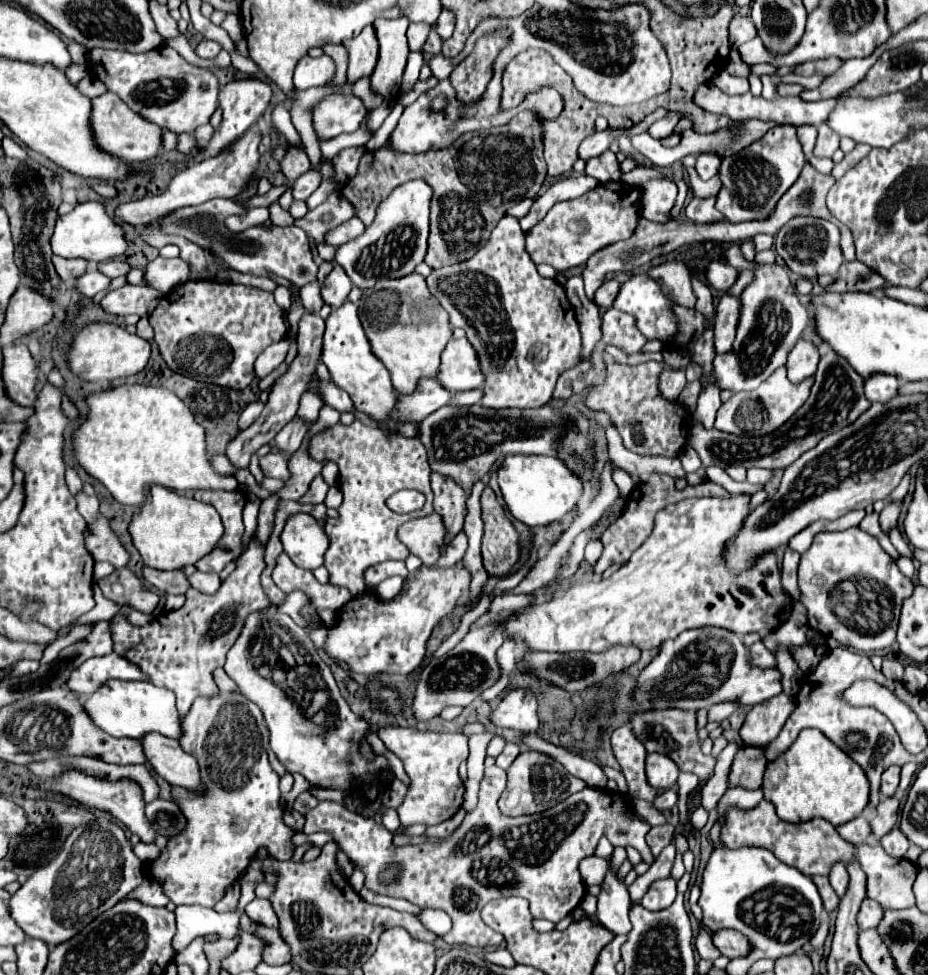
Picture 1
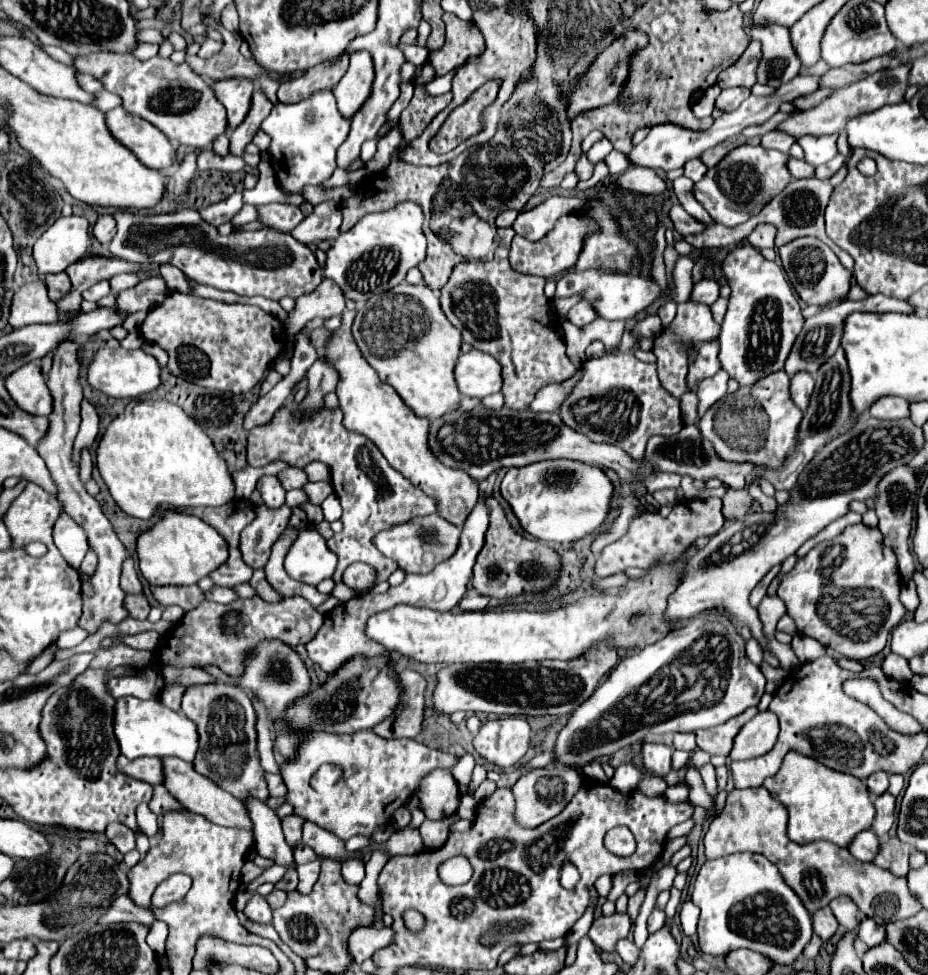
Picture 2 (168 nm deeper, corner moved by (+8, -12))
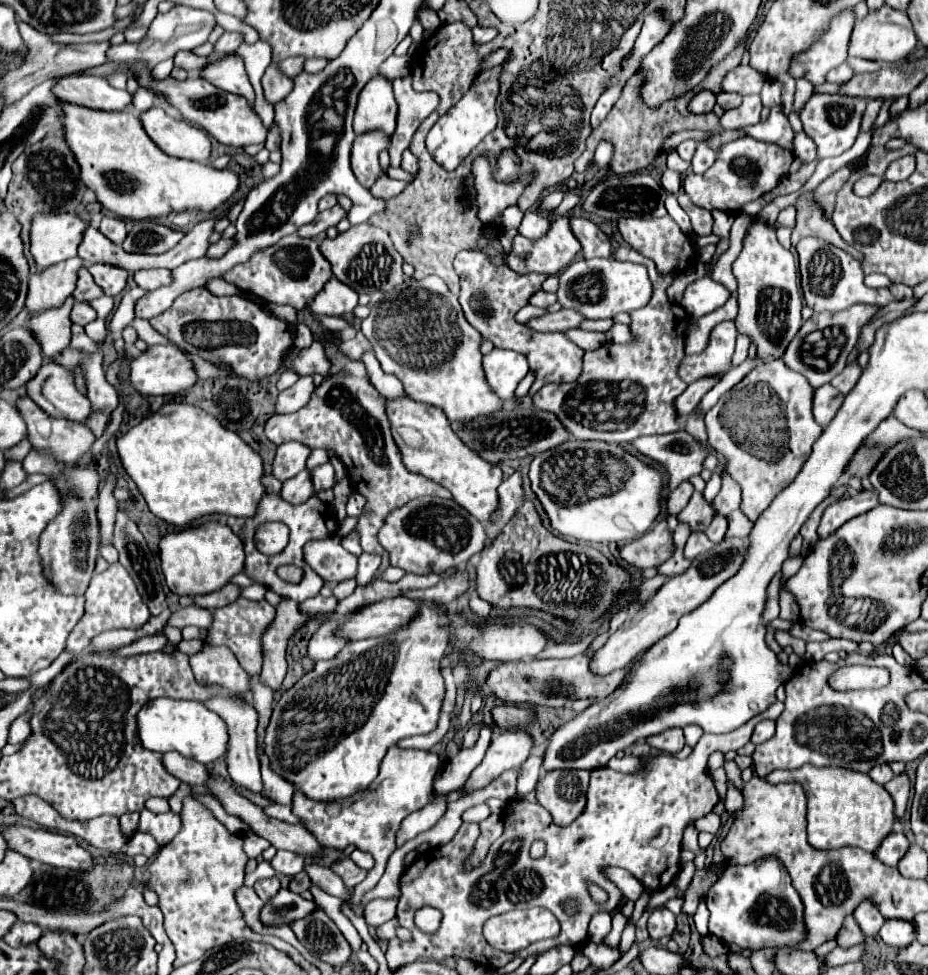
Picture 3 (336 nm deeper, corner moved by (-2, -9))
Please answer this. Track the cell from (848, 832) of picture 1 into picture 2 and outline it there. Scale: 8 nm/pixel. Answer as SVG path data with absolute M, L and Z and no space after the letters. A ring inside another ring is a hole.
M866 830L866 832L860 832L854 842L850 844L850 854L854 858L858 858L860 862L872 862L878 854L878 848L880 848L880 840L878 836L874 836L874 832Z

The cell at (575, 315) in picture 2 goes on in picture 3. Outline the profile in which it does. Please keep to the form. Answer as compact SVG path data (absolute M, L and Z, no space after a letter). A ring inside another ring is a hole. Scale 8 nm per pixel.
M560 309L556 313L548 313L540 319L530 319L528 327L532 327L534 331L542 331L542 333L550 333L550 331L566 331L572 327L580 327L580 323L586 317L580 317L580 313L576 313L576 309Z

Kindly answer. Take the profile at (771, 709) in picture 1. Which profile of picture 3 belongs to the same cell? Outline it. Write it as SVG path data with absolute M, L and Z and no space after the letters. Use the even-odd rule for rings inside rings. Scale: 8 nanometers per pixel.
M760 721L752 733L752 743L760 745L768 739L772 739L776 733L776 721Z

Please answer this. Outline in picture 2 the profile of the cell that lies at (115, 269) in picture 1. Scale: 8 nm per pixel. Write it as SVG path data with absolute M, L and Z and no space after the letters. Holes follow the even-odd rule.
M118 274L110 280L110 286L114 292L122 292L122 290L128 290L132 286L136 286L140 282L140 278L136 274Z

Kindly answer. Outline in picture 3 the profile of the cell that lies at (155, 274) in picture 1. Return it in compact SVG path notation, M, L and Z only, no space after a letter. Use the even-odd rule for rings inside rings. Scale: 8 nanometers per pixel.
M140 287L128 289L124 293L124 297L122 297L122 301L120 301L120 305L118 305L112 321L110 321L110 329L112 331L122 331L126 325L132 323L132 319L134 319L134 307L136 307L136 301L140 297L144 297L144 289L140 289Z

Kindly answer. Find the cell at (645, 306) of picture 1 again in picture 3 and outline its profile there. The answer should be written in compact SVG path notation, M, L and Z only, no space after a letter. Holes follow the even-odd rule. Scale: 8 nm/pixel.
M580 259L566 267L560 275L558 301L562 307L578 309L588 319L612 319L622 311L632 311L646 305L652 297L652 283L644 265L608 259Z

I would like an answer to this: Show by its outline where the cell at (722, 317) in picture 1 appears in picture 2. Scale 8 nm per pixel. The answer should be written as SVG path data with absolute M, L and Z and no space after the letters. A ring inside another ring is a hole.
M702 344L702 348L698 348L698 356L694 358L694 362L688 368L688 376L686 376L688 390L696 392L698 382L708 376L714 376L718 370L720 370L718 344Z

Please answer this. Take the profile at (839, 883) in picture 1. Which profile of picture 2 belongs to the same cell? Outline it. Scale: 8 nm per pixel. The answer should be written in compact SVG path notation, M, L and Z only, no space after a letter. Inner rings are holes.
M840 896L838 900L830 902L830 908L832 908L832 912L840 924L840 932L858 932L860 910L850 898Z

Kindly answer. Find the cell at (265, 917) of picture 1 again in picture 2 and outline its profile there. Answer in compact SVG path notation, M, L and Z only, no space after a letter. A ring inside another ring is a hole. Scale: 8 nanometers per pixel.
M254 892L252 898L248 900L248 904L244 908L244 914L254 922L262 922L262 924L272 922L272 908L268 906L266 898L260 896L258 892Z

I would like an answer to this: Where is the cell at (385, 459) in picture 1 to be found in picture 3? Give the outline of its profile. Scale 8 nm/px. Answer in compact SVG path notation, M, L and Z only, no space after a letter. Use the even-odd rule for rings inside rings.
M326 339L326 353L332 361L330 377L326 377L322 385L314 389L304 409L290 415L272 415L264 425L264 433L274 445L282 445L284 441L300 441L310 449L320 447L326 451L334 451L334 455L346 465L352 491L366 497L364 511L358 517L358 525L354 531L360 535L362 551L376 553L382 557L381 567L372 579L374 581L380 579L383 571L390 565L388 553L384 553L376 537L388 513L416 497L452 499L452 495L442 485L428 481L422 475L414 475L404 467L402 455L390 435L390 425L384 413L384 401L368 381L364 365L360 361L346 359L336 349L336 343L332 339Z

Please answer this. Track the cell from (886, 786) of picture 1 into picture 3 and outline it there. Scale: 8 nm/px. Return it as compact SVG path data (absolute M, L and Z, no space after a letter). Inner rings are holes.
M876 765L872 771L870 771L870 777L876 781L876 783L880 783L880 785L886 785L892 777L894 777L894 773L892 773L892 769L890 769L890 765Z

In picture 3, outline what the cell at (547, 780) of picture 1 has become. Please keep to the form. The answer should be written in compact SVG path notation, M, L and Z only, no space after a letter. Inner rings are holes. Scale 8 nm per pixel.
M560 769L540 777L536 799L544 809L548 809L556 825L568 825L584 811L588 779L588 771L576 769Z

